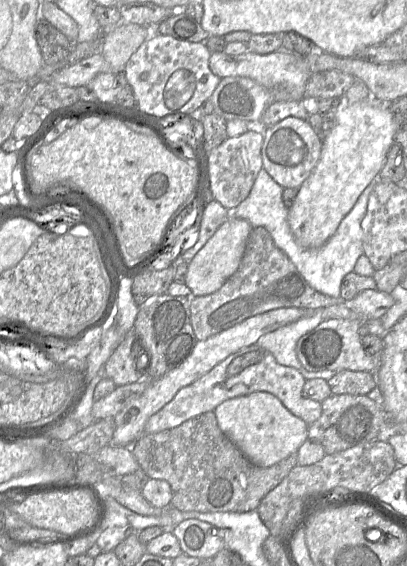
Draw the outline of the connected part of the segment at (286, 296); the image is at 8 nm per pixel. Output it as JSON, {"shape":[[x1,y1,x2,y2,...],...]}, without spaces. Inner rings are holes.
{"shape":[[258,226,252,228,238,270,224,285,212,294,191,297,190,321,197,339,205,340,270,310,287,307,322,309,342,301,311,287,295,264,276,245,268,229]]}

